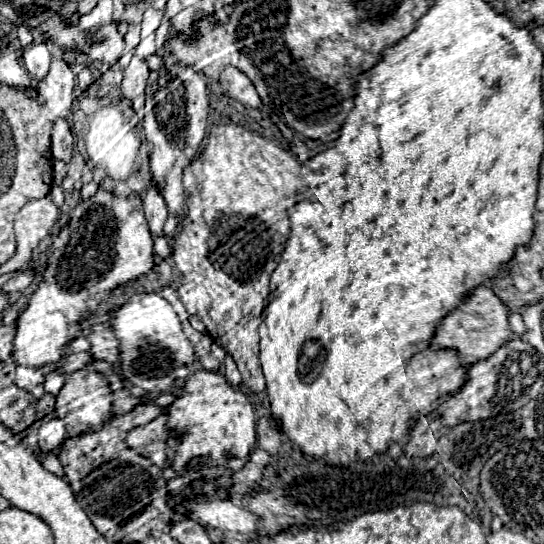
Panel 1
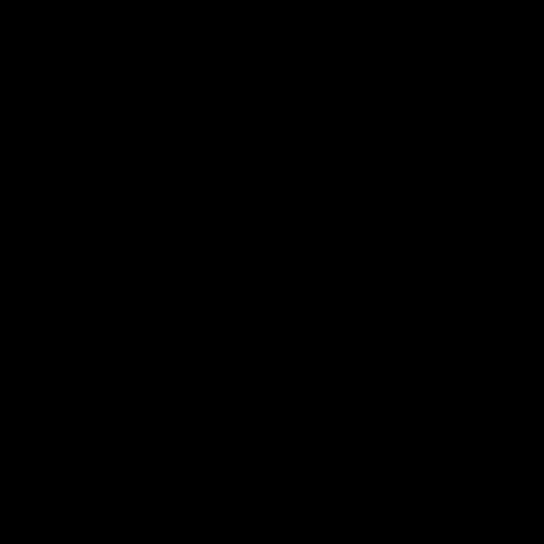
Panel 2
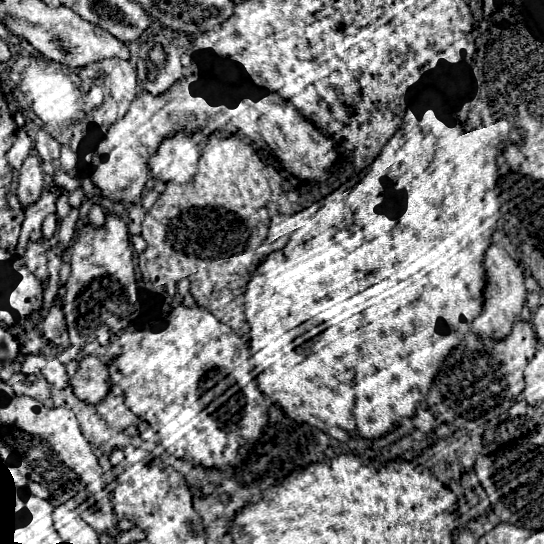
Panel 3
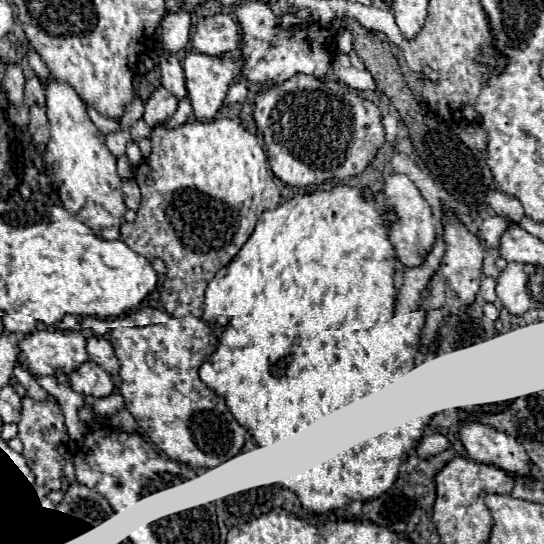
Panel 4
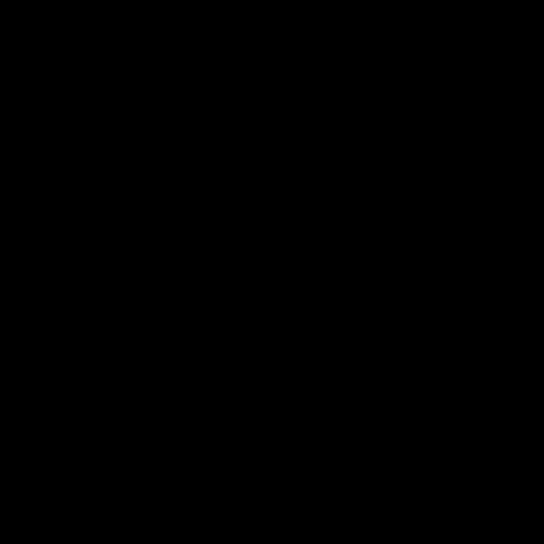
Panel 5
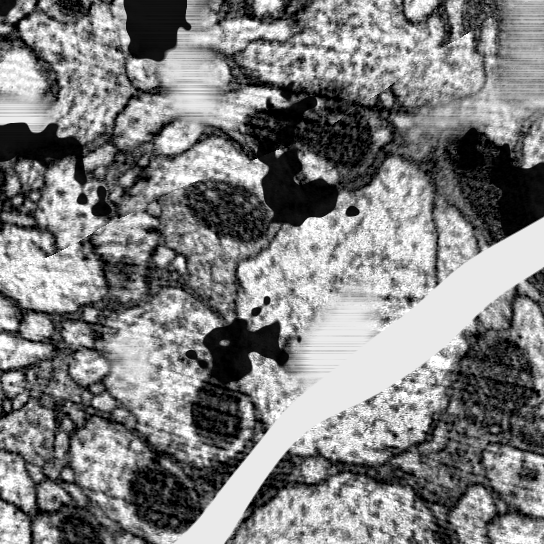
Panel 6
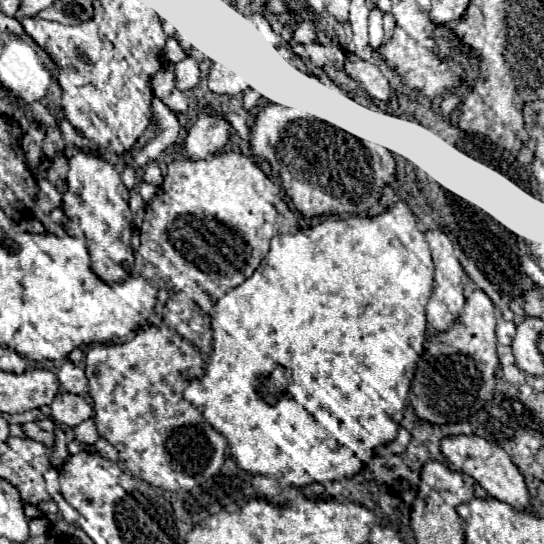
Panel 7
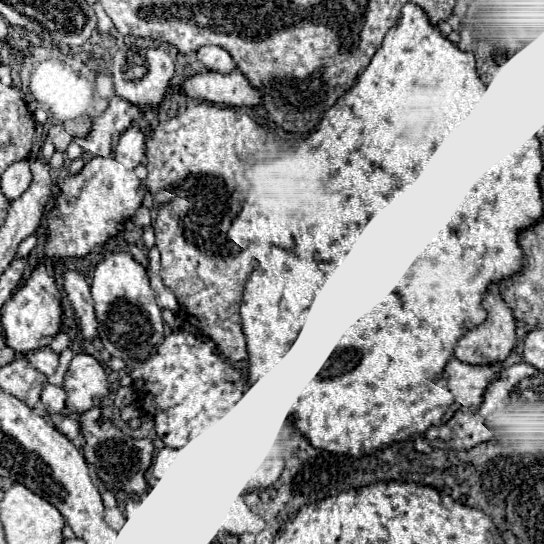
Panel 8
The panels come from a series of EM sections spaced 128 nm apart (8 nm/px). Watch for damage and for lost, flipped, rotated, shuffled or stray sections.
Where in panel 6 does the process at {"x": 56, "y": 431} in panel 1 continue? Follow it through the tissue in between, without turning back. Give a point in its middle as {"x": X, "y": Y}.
{"x": 38, "y": 328}

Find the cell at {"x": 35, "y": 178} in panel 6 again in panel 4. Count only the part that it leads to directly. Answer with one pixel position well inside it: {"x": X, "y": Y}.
{"x": 39, "y": 130}

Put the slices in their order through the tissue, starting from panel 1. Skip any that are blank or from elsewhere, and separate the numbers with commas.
1, 8, 3, 6, 7, 4

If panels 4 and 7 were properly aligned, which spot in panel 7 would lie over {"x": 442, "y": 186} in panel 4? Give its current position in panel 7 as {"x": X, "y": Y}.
{"x": 461, "y": 231}

